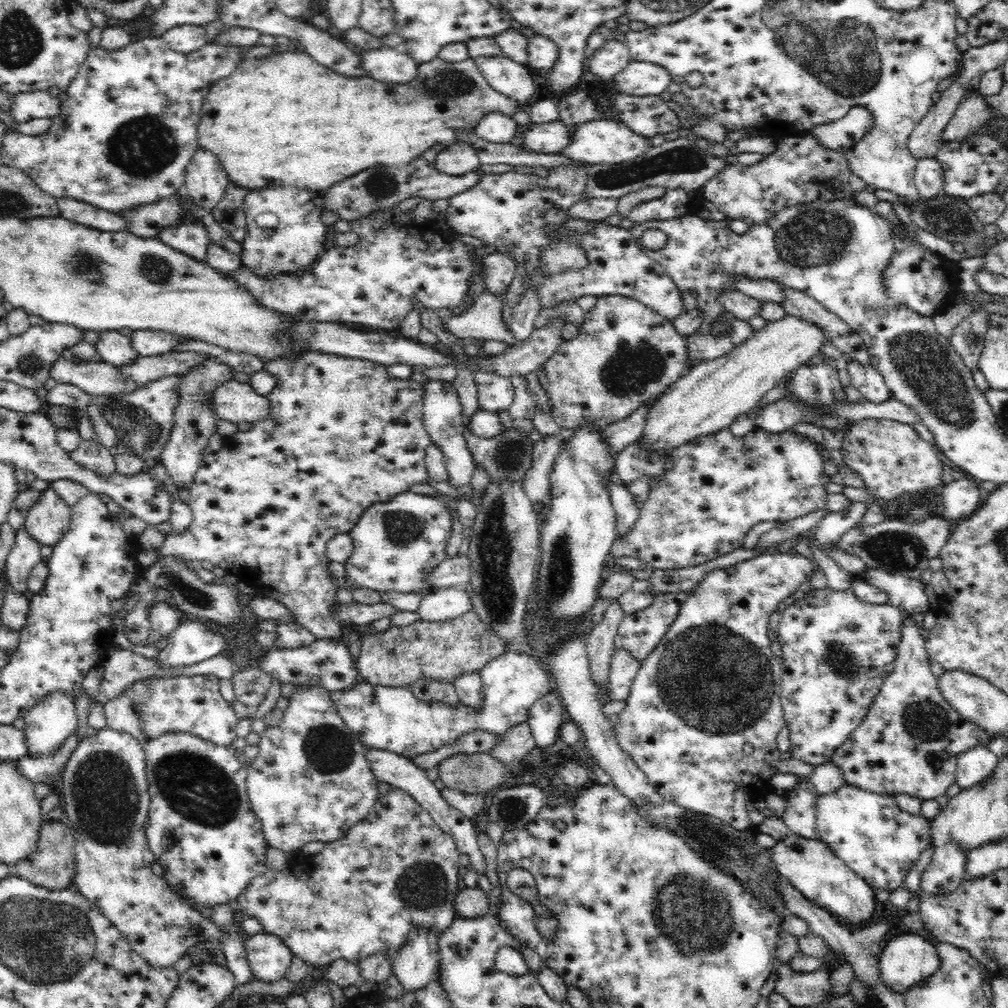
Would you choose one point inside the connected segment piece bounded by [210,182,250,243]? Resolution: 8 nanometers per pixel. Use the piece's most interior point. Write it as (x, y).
(229, 213)

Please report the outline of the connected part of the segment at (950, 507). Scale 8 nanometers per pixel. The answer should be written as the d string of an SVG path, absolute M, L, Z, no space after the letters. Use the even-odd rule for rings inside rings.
M964 476L966 480L947 480L942 491L942 510L943 518L952 522L961 522L976 512L982 501L980 500L980 491L977 485L969 477Z

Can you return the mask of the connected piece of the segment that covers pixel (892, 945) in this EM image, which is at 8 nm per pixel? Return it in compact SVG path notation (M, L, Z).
M907 932L888 940L879 958L880 978L883 985L896 994L904 994L914 986L932 976L940 966L937 948L926 941L924 937Z

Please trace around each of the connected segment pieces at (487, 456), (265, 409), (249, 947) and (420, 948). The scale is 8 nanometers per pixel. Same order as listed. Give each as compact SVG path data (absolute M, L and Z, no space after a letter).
M514 425L511 428L502 429L500 434L487 439L475 440L473 437L467 437L467 439L475 466L482 468L484 474L494 484L500 484L500 482L523 484L526 480L526 474L532 470L532 464L534 464L533 450L538 443L528 433L516 429Z
M231 381L214 394L218 417L232 424L262 422L270 418L270 399L251 388L250 384Z
M260 932L244 941L245 955L255 979L276 982L285 978L293 954L277 936Z
M414 930L392 961L392 972L403 992L416 992L428 986L439 965L437 934Z

